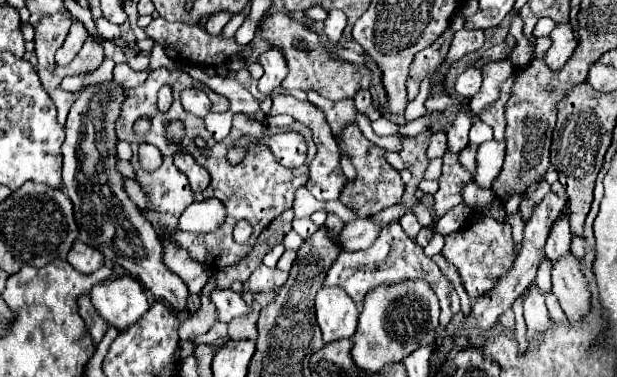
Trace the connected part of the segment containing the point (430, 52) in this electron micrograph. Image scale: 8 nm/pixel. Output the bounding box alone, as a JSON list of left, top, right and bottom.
[407,27,455,101]

